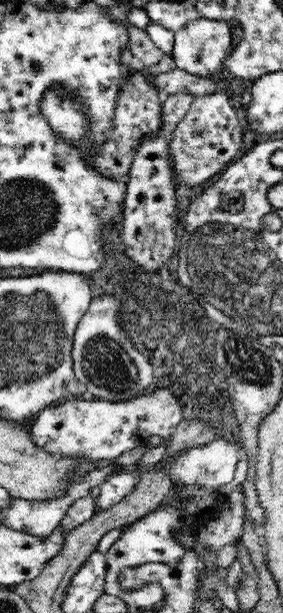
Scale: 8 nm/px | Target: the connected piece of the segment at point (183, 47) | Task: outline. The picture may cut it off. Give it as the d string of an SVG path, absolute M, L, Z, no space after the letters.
M199 18L190 22L182 30L174 32L174 47L171 57L176 68L201 77L220 78L223 76L222 62L233 42L231 27L225 20L206 20Z

